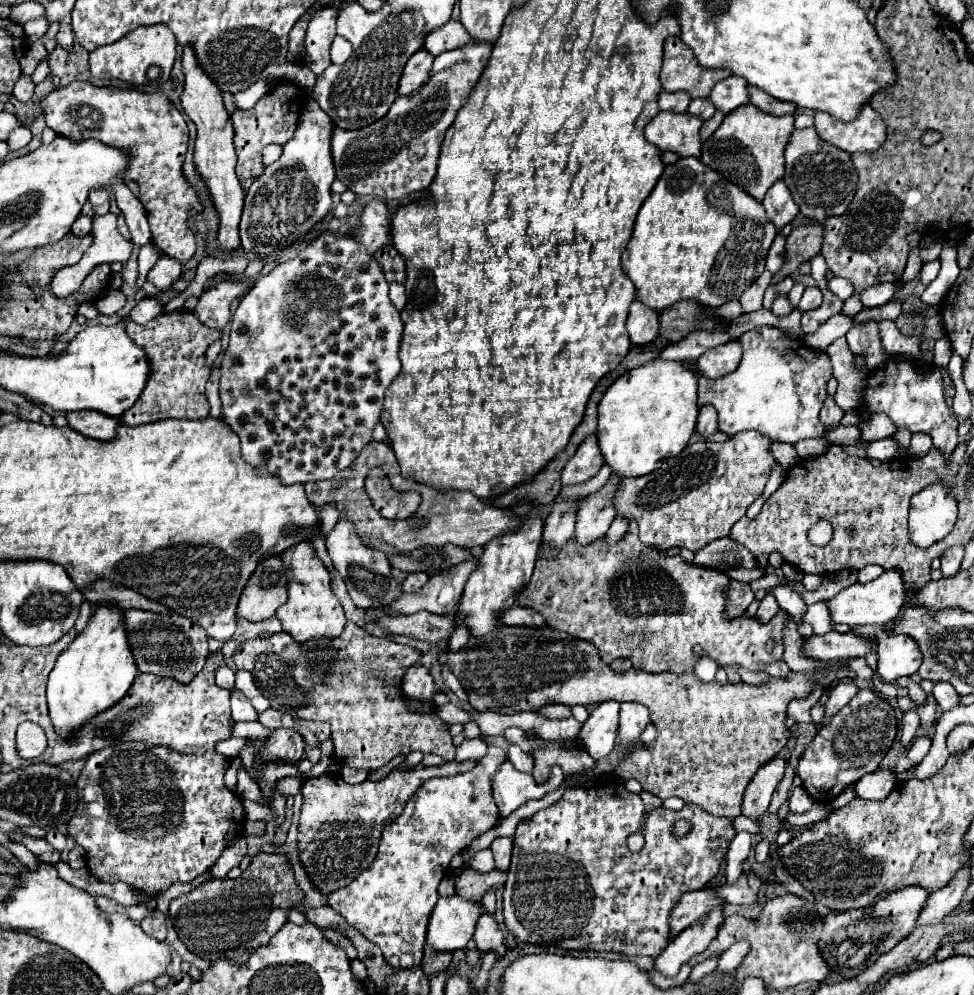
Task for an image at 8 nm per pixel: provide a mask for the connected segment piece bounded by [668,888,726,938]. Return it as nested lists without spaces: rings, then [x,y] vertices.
[[[702,888],[696,892],[682,894],[682,898],[676,902],[670,914],[670,936],[678,936],[684,928],[688,928],[692,922],[704,918],[708,910],[712,908],[724,908],[726,902],[716,896],[714,888]]]

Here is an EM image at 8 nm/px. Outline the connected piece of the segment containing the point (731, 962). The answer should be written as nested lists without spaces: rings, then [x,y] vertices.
[[[740,941],[732,945],[722,956],[720,956],[720,962],[718,962],[718,968],[720,970],[730,970],[730,966],[740,966],[742,960],[748,956],[750,952],[750,944],[746,941]]]

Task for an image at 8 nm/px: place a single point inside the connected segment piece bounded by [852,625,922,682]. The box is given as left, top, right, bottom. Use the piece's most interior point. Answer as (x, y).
(898, 656)

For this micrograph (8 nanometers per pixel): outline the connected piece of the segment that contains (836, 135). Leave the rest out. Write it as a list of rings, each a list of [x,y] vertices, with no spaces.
[[[868,104],[854,122],[840,122],[826,112],[816,112],[818,134],[844,152],[874,152],[886,140],[886,122]]]

